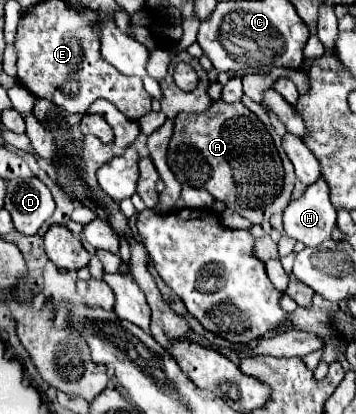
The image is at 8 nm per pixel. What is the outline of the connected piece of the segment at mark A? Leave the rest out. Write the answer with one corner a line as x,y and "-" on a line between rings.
215,101
215,105
203,113
181,113
173,121
173,137
169,141
167,163
173,175
189,187
207,189
215,199
223,203
233,203
241,209
259,209
271,203
283,187
283,165
279,153
273,145
271,135
265,125
253,115
241,101
229,105
225,101

